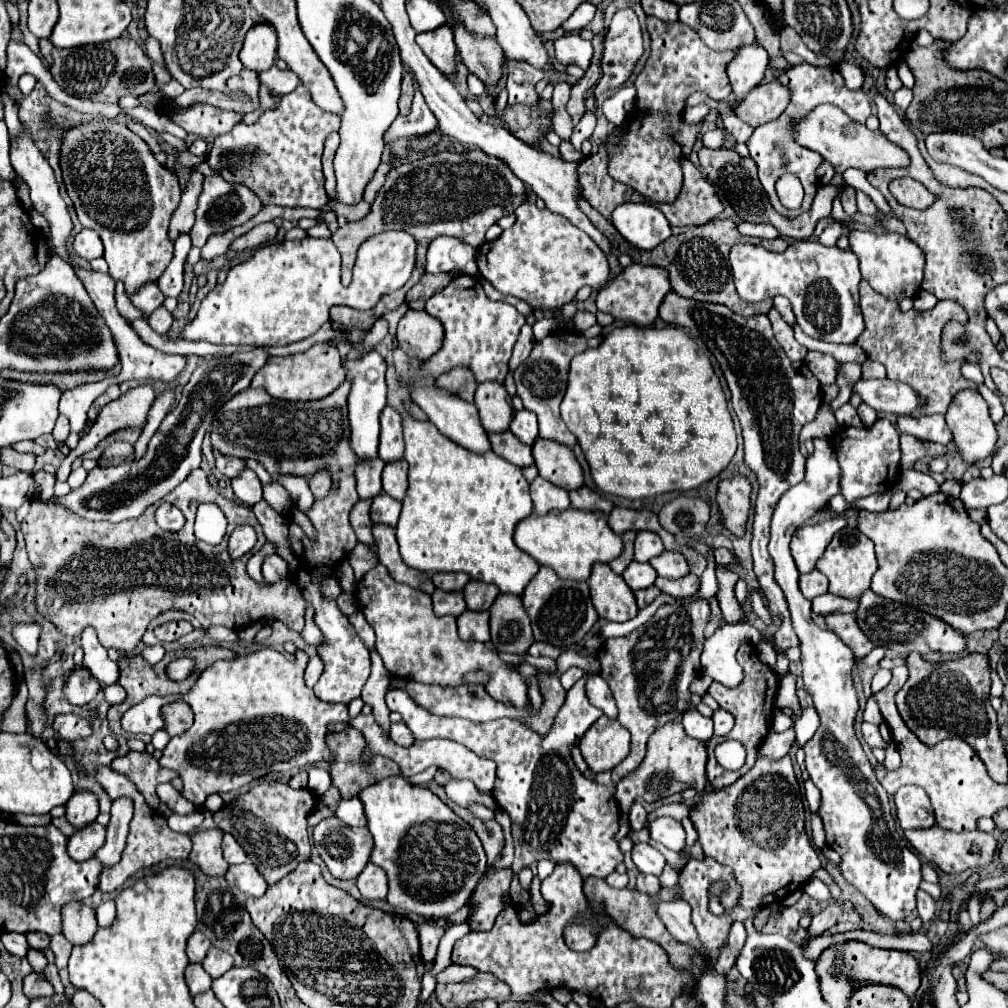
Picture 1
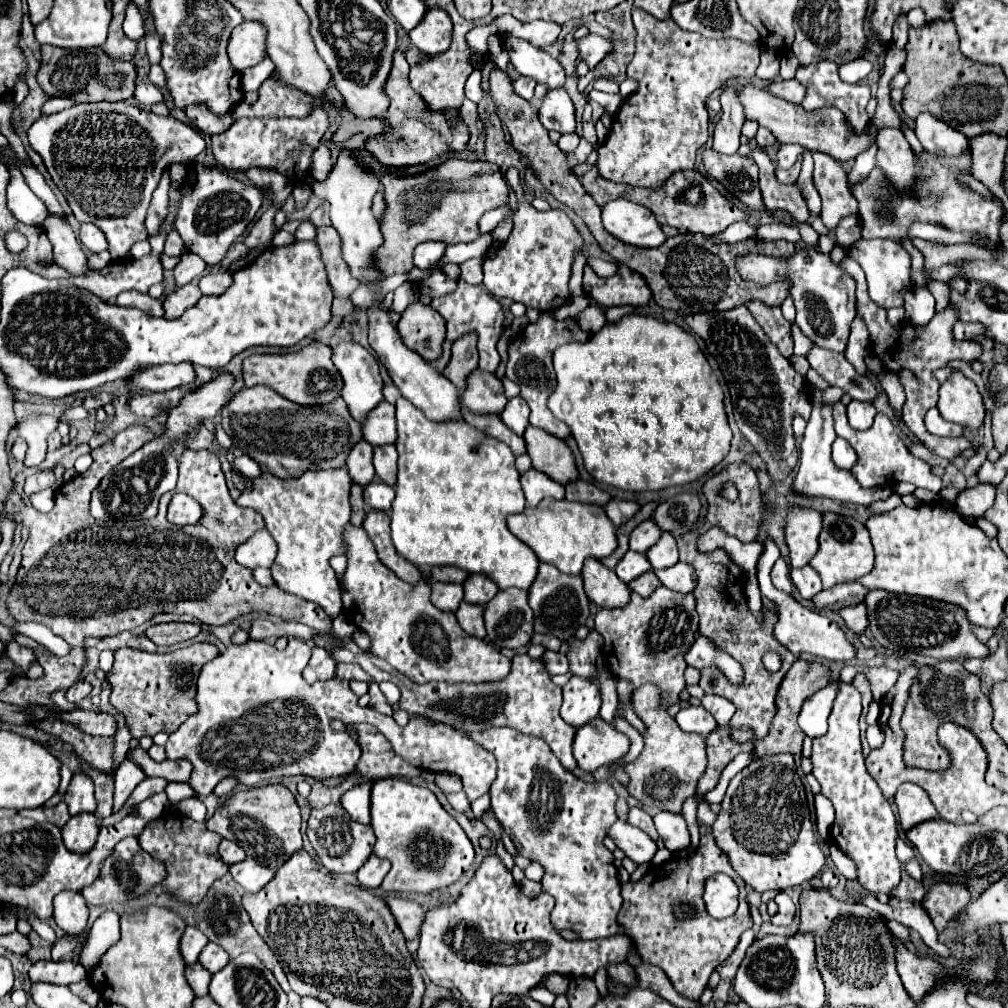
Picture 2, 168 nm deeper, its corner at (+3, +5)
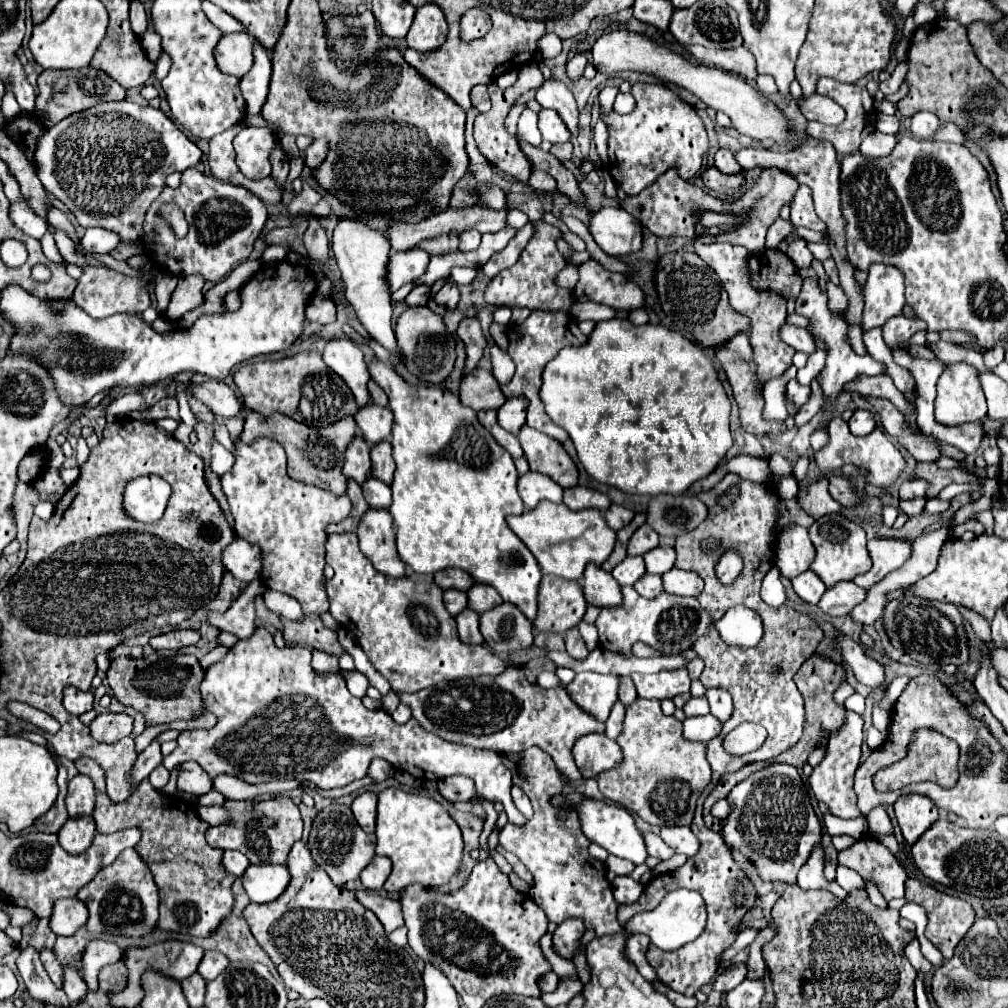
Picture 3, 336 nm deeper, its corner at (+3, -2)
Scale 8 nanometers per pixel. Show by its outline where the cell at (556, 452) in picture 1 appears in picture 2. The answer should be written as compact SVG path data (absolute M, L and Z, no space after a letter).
M534 426L526 428L524 440L528 446L528 456L532 458L532 464L536 470L544 472L546 476L550 476L562 486L578 480L574 454L564 440L558 440Z

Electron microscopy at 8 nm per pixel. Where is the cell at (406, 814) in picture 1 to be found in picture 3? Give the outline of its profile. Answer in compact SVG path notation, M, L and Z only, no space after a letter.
M388 787L378 795L376 819L376 853L392 859L392 873L384 883L388 893L398 893L402 887L418 881L426 887L442 887L458 871L464 843L456 821L444 805L432 797L404 793L402 789Z

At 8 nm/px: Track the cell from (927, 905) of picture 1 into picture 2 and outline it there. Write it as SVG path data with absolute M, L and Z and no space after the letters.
M906 872L898 884L898 892L894 892L896 898L900 900L922 900L924 898L924 888L920 882L916 882L914 878L910 878Z

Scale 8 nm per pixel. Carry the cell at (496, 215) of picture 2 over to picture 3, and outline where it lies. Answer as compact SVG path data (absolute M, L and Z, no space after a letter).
M468 229L464 233L460 233L460 251L470 251L470 249L476 249L480 243L480 233L476 233L474 229Z

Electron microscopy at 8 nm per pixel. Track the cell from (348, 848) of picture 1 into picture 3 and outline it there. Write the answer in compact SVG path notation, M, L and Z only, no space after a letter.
M332 803L328 805L326 809L322 809L314 821L312 821L312 831L310 831L310 837L308 837L308 847L312 851L312 857L314 861L324 867L324 871L330 875L330 879L336 883L336 885L346 885L348 881L354 881L358 879L360 871L372 861L372 857L376 855L374 853L374 847L376 847L376 835L366 835L354 815L352 815L352 809L344 803Z

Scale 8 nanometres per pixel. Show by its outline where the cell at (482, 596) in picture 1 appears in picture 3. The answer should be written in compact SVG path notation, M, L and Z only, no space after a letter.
M476 583L468 591L468 607L476 613L484 613L484 611L488 611L488 609L500 605L500 603L502 603L502 597L492 585Z

